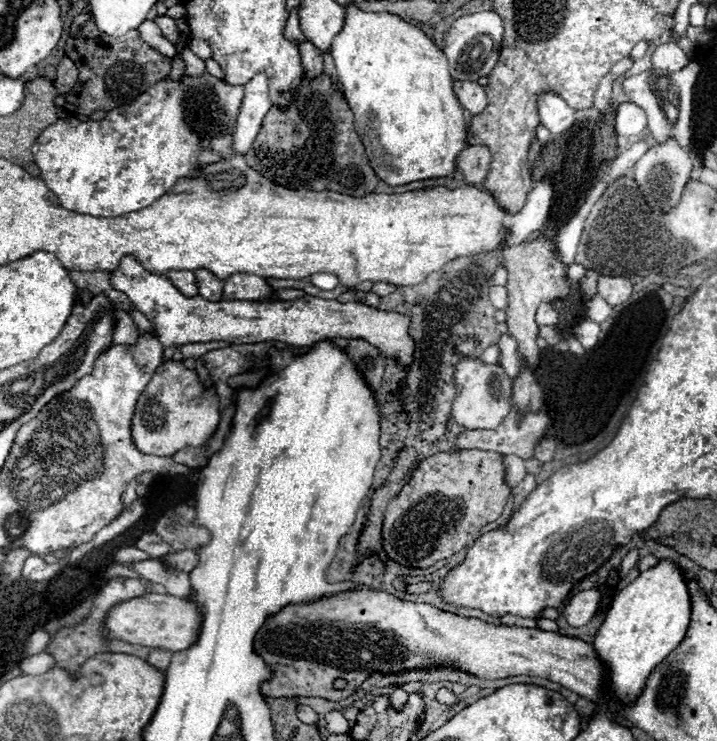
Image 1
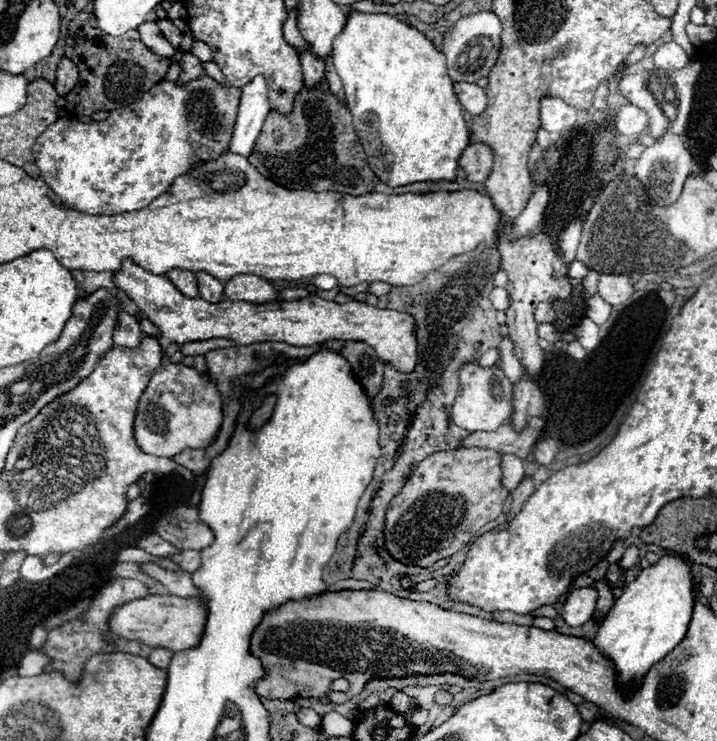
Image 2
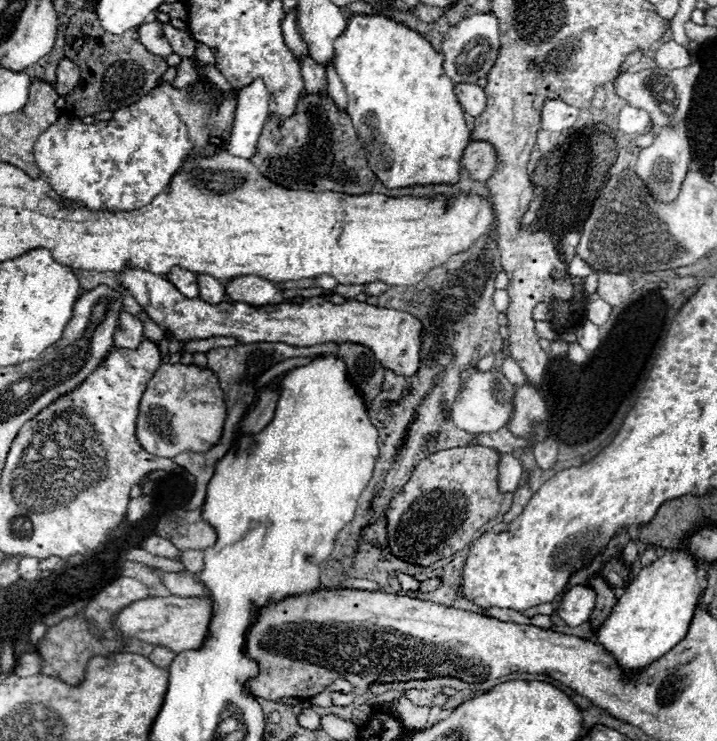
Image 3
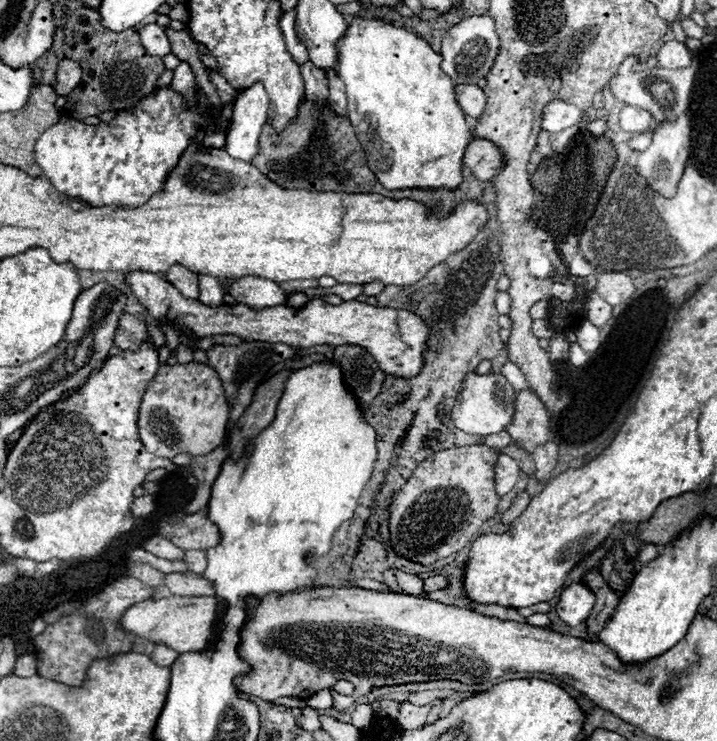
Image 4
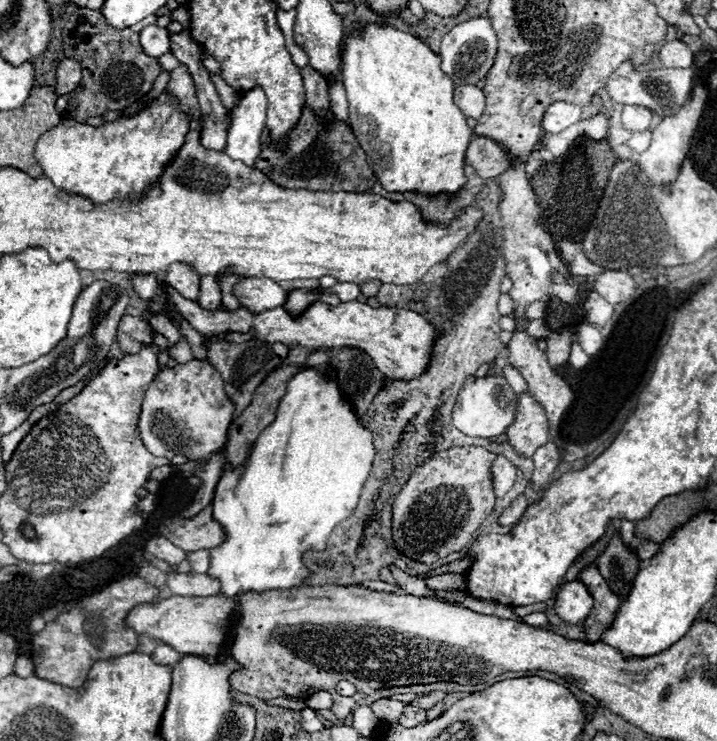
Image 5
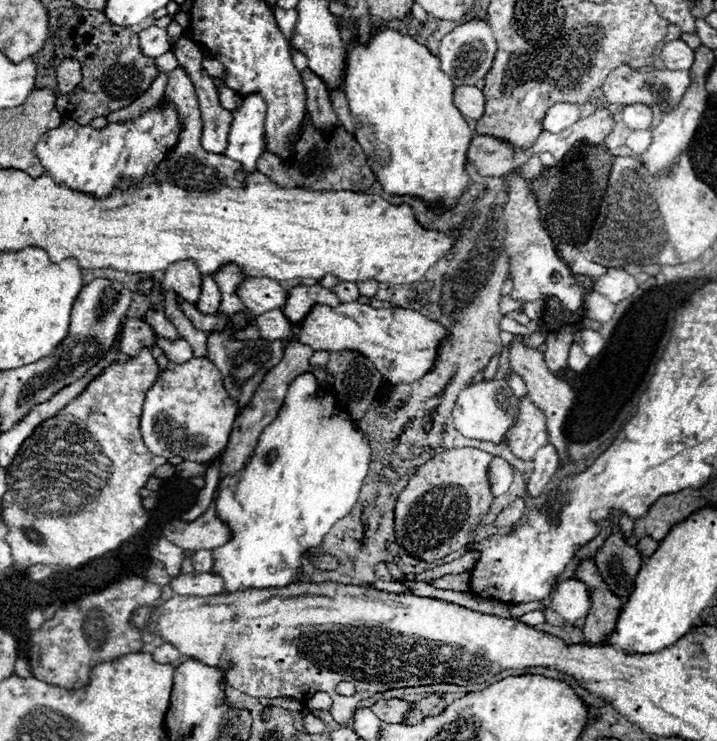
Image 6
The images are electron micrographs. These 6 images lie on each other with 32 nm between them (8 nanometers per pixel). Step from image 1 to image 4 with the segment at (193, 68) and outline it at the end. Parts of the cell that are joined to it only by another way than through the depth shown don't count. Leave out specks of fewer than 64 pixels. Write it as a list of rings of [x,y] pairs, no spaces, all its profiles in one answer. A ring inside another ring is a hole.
[[[180,62],[174,70],[174,78],[170,82],[170,88],[178,90],[186,100],[194,102],[194,86],[196,86],[196,78],[194,78],[194,72],[192,72],[190,64]]]

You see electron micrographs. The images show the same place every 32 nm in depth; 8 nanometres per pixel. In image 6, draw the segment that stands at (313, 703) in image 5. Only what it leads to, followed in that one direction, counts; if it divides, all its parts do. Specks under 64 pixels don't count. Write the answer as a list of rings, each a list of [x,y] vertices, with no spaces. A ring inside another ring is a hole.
[[[318,692],[304,702],[308,708],[314,708],[314,710],[330,710],[332,705],[331,697],[325,692]]]

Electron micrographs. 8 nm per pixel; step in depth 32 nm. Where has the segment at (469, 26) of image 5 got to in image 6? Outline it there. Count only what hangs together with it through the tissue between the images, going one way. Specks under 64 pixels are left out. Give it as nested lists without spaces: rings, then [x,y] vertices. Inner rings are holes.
[[[474,18],[456,26],[452,32],[448,32],[442,38],[440,52],[438,52],[442,72],[446,72],[456,86],[462,86],[462,82],[470,82],[472,86],[478,80],[482,80],[492,68],[494,56],[496,56],[496,38],[486,18]]]

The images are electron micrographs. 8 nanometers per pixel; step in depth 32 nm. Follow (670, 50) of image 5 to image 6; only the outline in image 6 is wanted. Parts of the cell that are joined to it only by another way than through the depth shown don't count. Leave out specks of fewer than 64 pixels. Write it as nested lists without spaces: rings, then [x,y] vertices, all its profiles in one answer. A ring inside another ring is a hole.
[[[672,40],[664,44],[660,58],[668,70],[690,70],[694,62],[694,50],[690,50],[682,40]]]

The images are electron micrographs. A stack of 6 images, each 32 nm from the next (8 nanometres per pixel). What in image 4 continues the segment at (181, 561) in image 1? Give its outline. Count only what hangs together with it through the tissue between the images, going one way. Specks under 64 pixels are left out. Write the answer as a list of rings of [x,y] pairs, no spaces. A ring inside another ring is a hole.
[[[186,550],[184,562],[188,564],[190,572],[202,574],[202,568],[206,568],[206,554],[204,554],[204,550]]]

